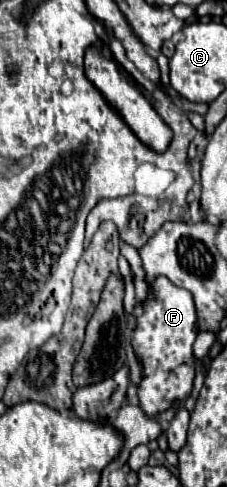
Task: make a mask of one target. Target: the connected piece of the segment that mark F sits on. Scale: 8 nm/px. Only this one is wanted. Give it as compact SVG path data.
M157 277L149 285L145 301L135 303L133 315L137 325L131 331L131 345L135 357L143 365L143 379L137 387L139 407L145 411L145 415L157 417L175 401L183 403L193 389L197 363L197 359L193 359L193 343L199 333L193 295L175 283L169 283L169 279Z

